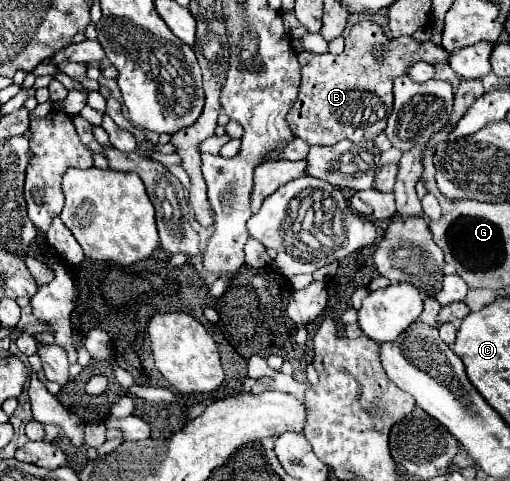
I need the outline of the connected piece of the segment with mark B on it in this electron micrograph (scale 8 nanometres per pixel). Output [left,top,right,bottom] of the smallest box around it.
[288,20,450,146]

